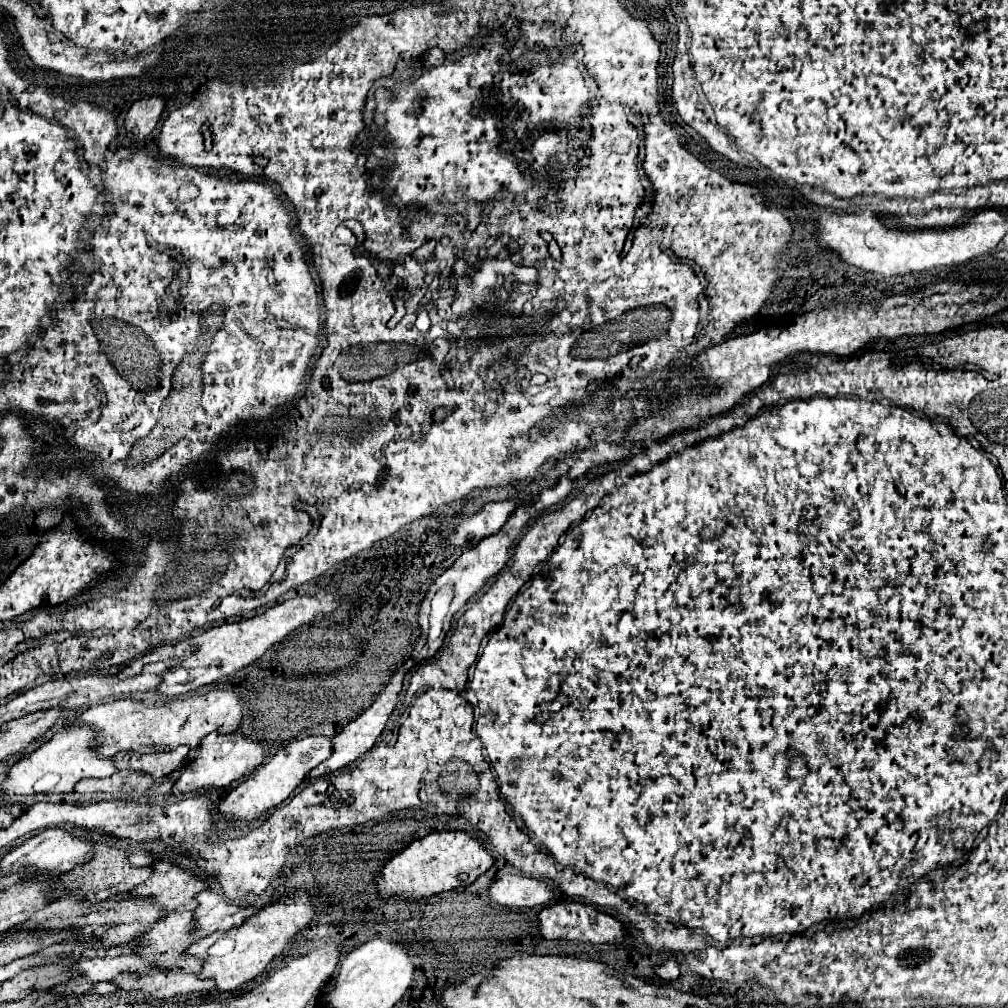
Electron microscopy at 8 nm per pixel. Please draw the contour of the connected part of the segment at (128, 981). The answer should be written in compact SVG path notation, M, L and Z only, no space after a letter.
M155 973L145 977L135 975L119 975L111 983L117 985L121 991L143 991L153 999L171 999L191 993L209 993L213 989L213 983L197 979L197 975L185 975L185 973Z

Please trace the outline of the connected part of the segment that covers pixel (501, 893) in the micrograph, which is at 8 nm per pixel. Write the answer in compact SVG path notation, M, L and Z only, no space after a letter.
M503 875L497 877L487 889L491 901L507 909L531 909L535 903L553 903L555 891L545 885L545 881L523 877L523 875Z

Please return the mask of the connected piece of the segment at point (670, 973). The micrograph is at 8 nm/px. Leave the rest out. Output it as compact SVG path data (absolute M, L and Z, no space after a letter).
M667 959L667 961L665 961L661 967L657 967L655 971L657 971L657 975L659 975L661 979L665 979L665 981L673 981L673 979L679 977L679 965L677 965L675 959Z

